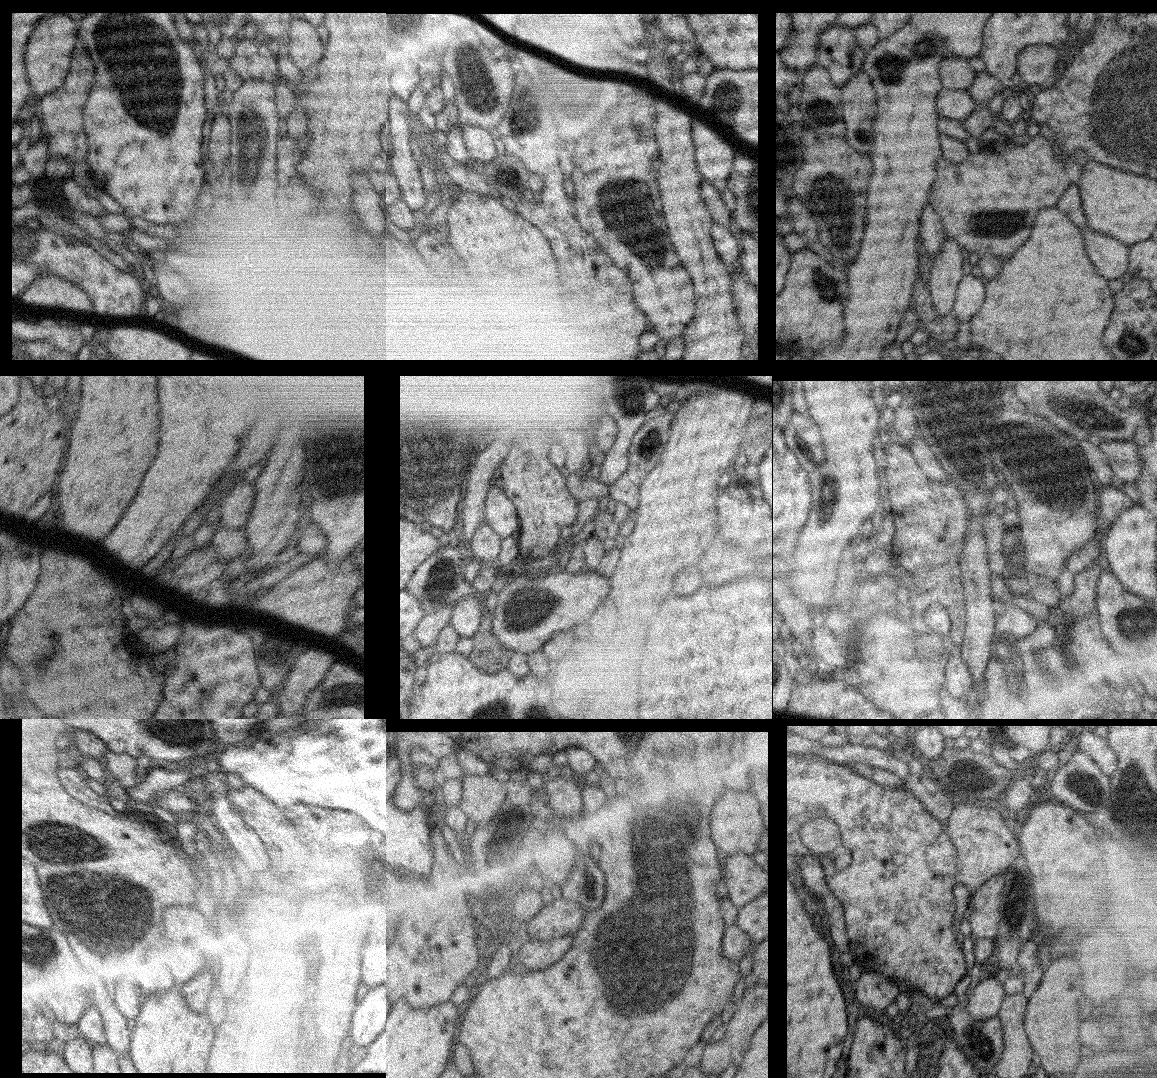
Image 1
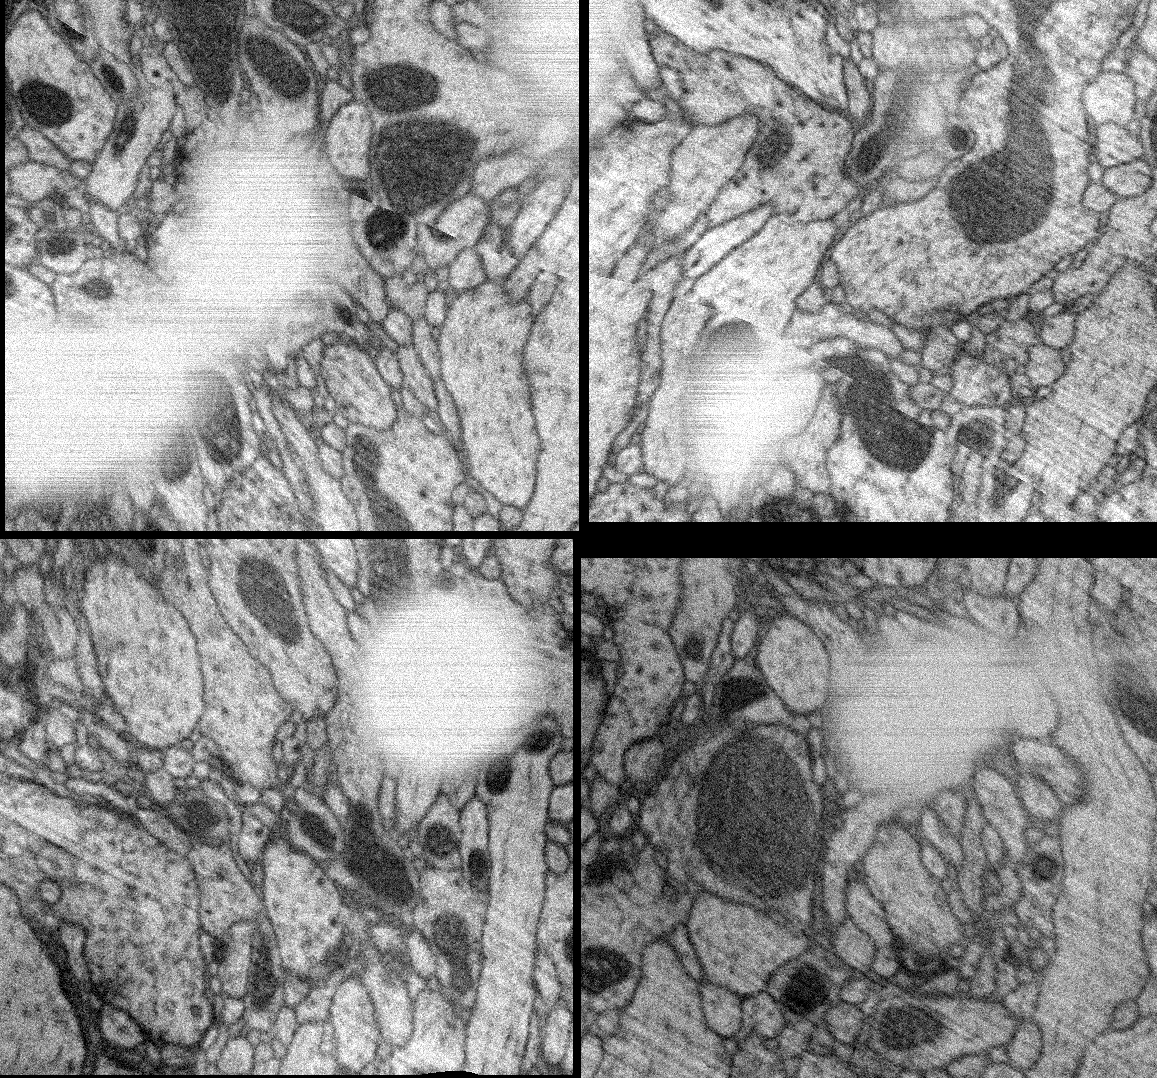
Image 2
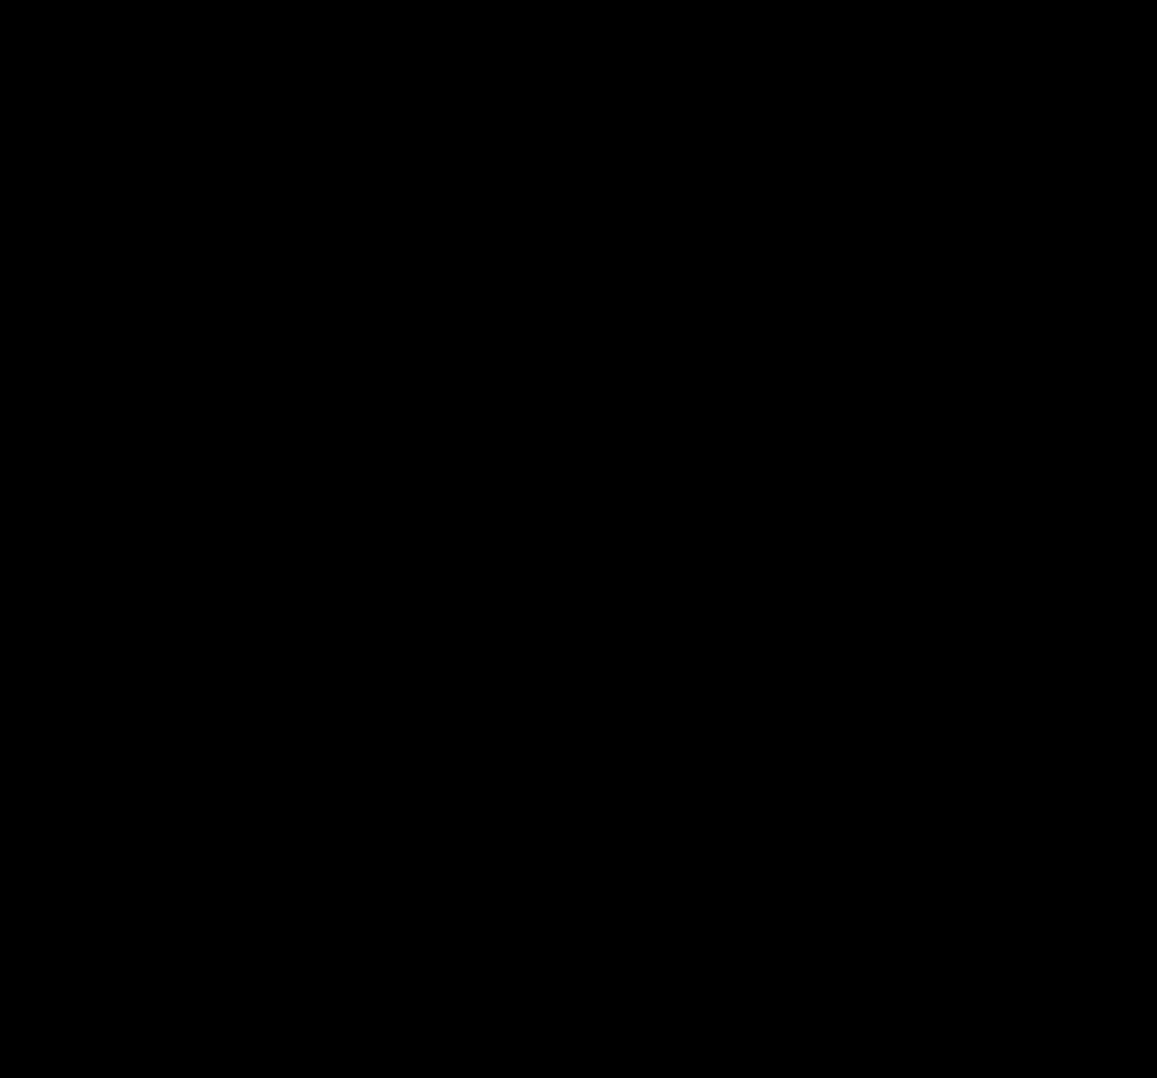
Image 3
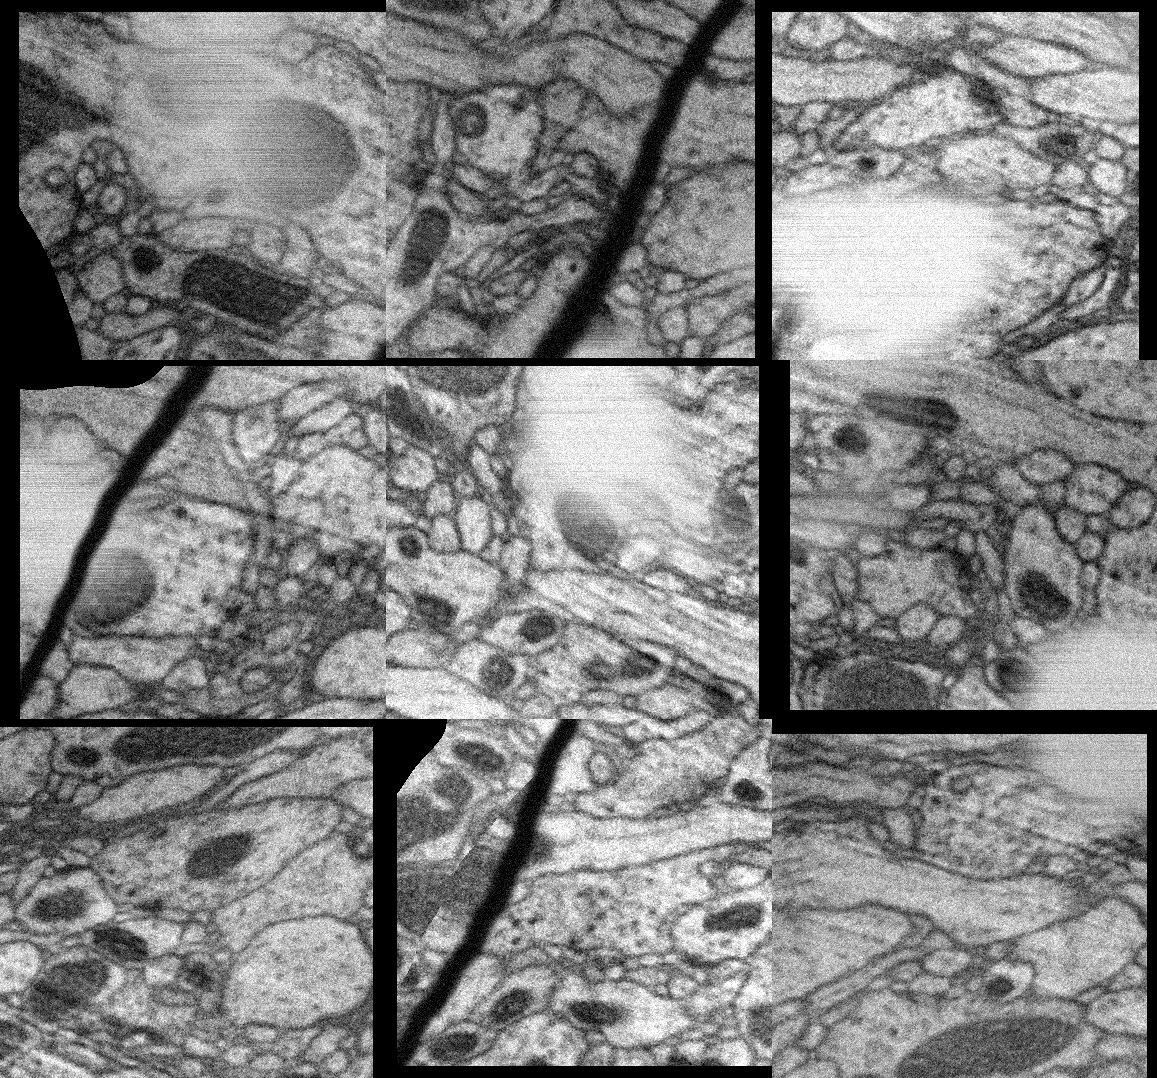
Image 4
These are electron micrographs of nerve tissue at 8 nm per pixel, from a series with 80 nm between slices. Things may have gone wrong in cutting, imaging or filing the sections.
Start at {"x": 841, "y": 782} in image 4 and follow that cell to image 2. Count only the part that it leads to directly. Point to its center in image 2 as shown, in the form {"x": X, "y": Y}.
{"x": 664, "y": 455}

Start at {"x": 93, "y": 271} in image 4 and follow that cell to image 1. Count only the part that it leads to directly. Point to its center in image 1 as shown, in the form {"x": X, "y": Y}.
{"x": 481, "y": 799}

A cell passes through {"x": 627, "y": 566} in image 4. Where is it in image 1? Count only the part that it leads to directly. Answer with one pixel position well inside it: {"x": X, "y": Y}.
{"x": 932, "y": 233}

